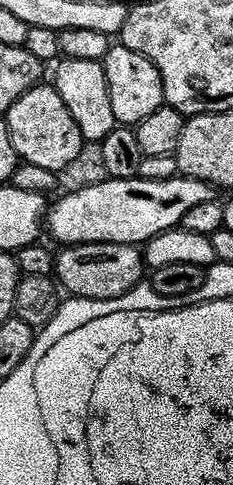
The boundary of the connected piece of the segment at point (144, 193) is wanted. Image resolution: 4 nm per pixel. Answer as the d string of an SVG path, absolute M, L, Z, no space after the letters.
M174 177L167 181L147 181L146 179L104 179L99 185L87 185L78 191L70 191L62 194L62 199L57 204L50 206L47 211L47 231L50 231L55 238L58 239L58 244L68 245L71 243L132 243L134 245L143 245L151 237L155 237L159 233L163 233L167 229L178 226L180 224L183 213L187 213L187 209L192 209L194 205L203 205L203 201L214 198L214 188L208 183L199 181L198 179L187 179L184 177Z

